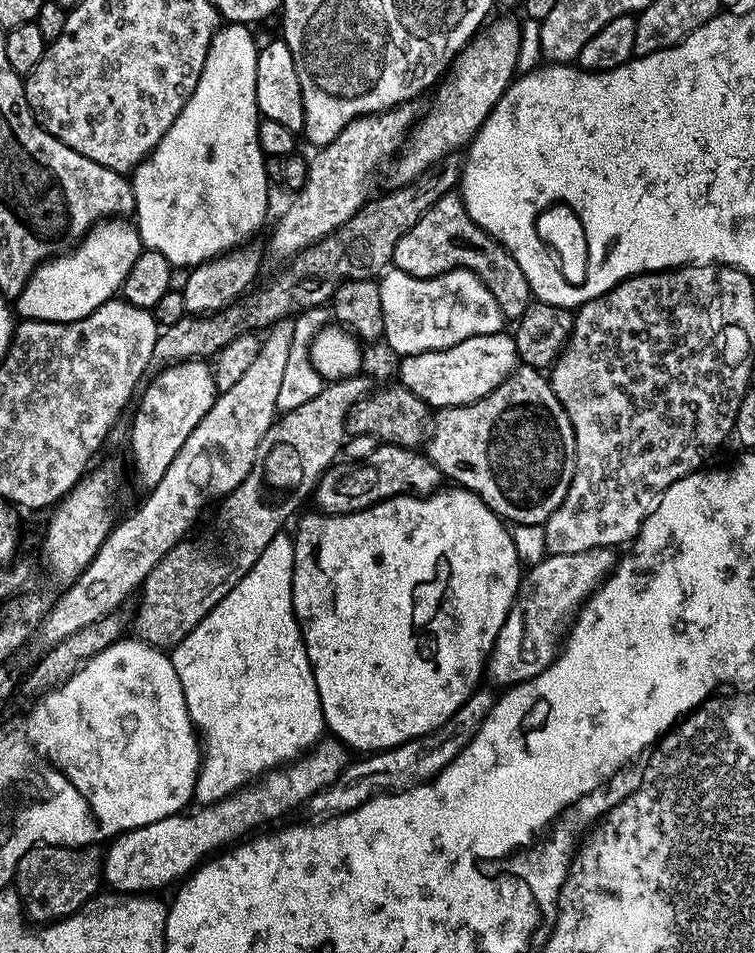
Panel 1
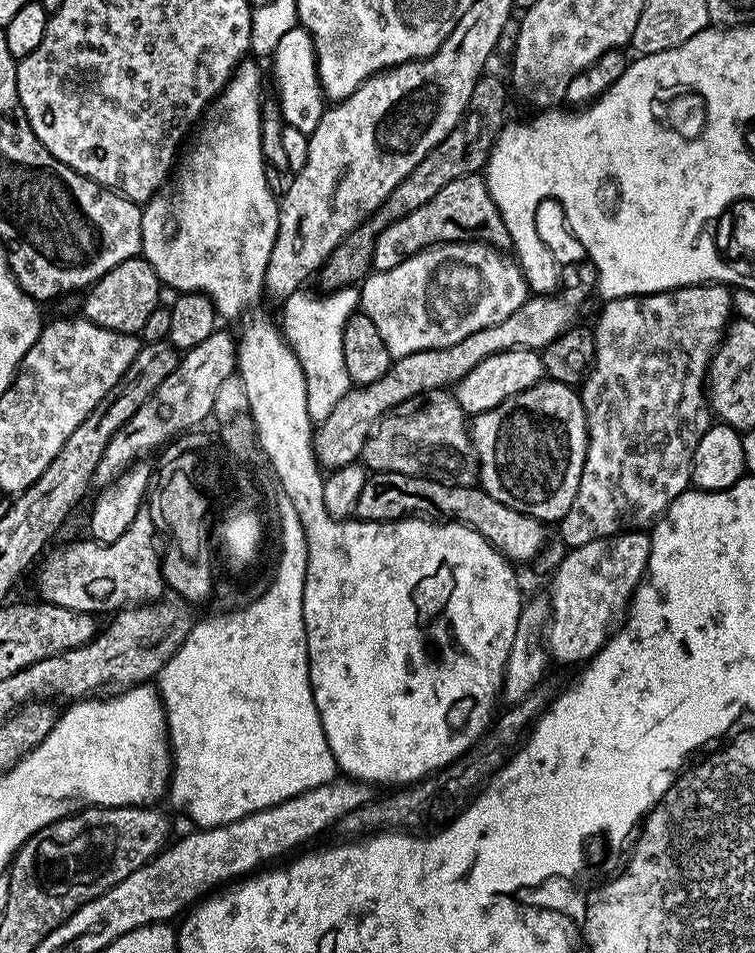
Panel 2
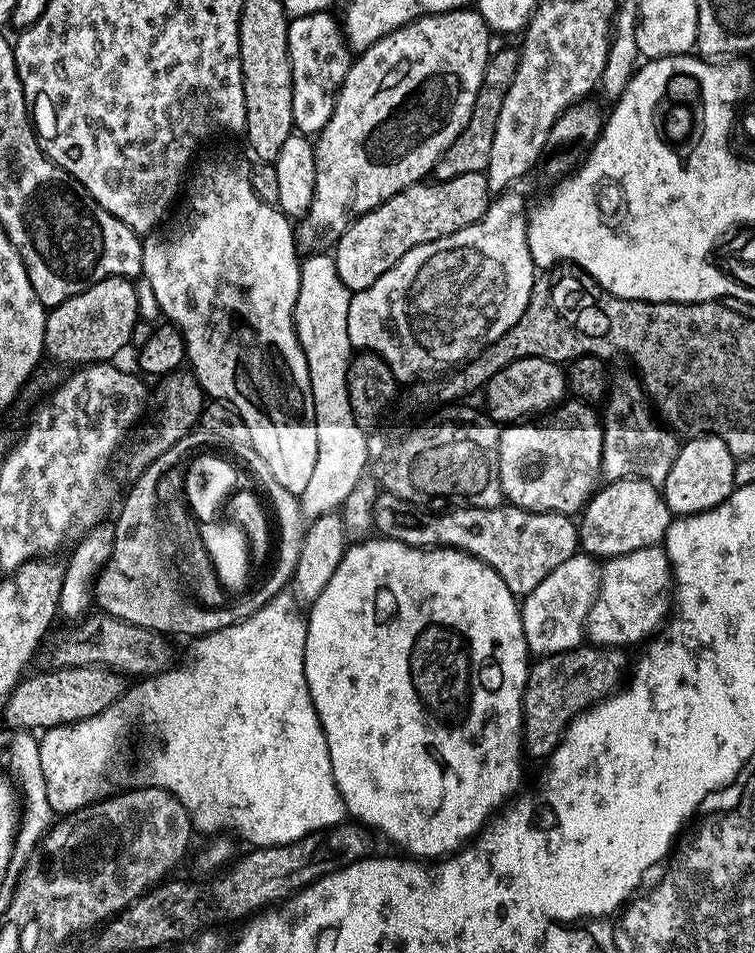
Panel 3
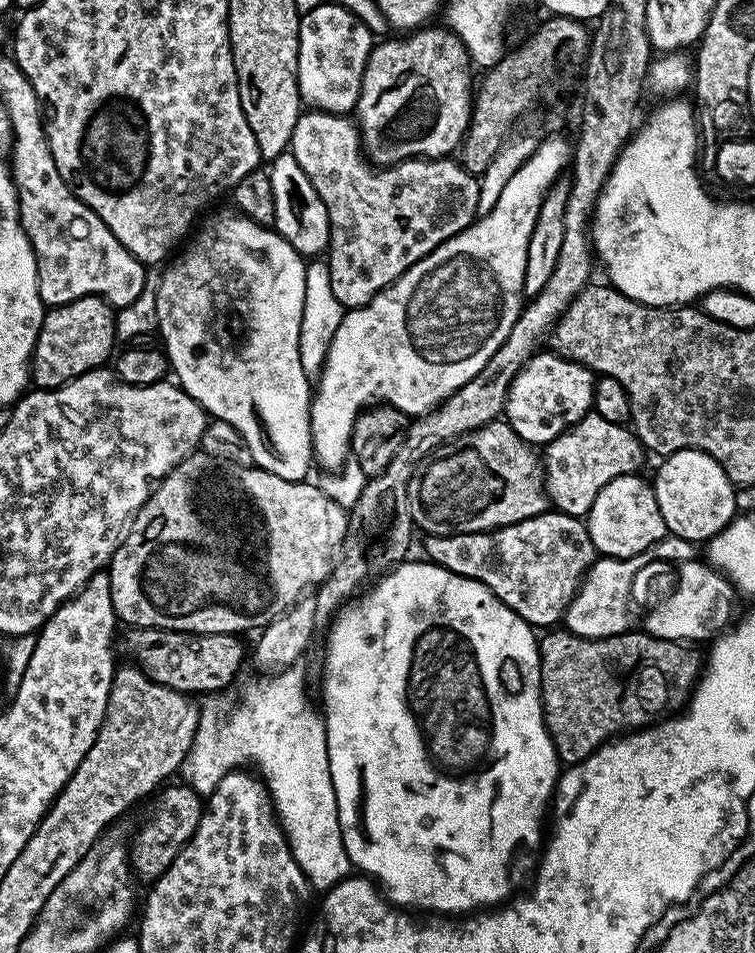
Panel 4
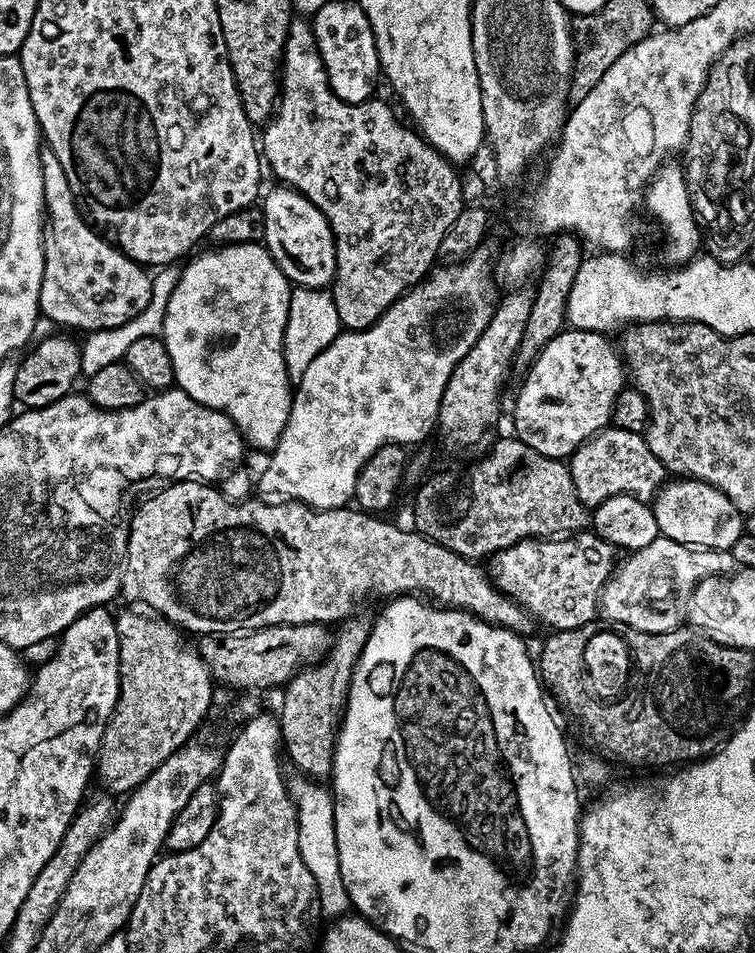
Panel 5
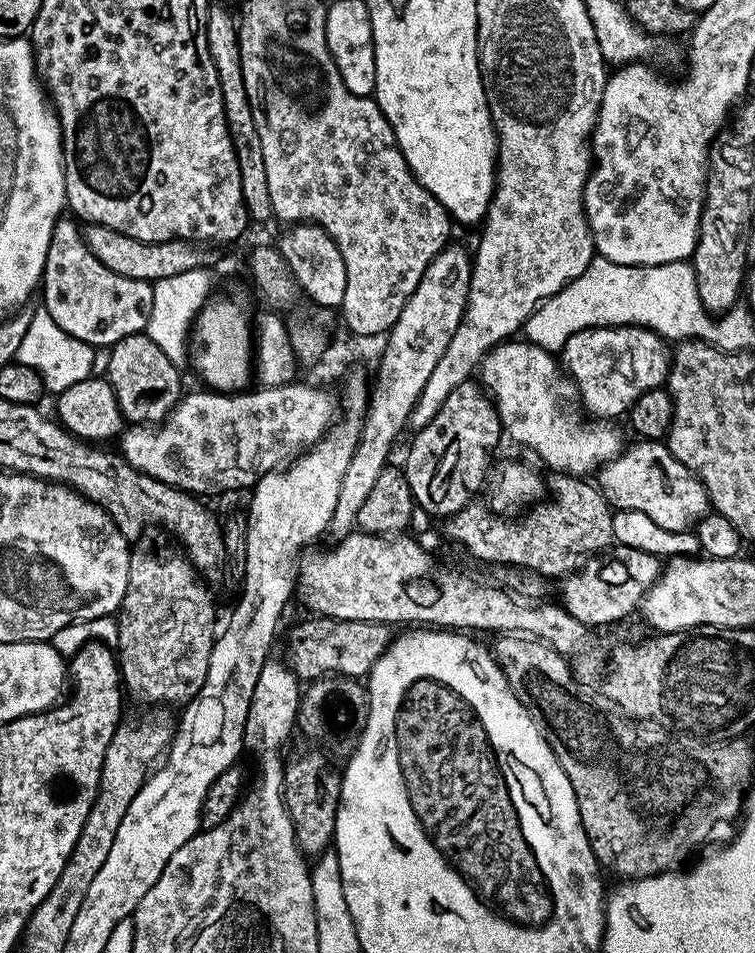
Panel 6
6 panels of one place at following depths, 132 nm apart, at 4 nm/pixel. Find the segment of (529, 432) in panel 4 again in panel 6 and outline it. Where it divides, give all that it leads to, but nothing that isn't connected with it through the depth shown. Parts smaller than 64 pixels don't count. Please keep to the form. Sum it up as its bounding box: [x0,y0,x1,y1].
[562,326,672,418]

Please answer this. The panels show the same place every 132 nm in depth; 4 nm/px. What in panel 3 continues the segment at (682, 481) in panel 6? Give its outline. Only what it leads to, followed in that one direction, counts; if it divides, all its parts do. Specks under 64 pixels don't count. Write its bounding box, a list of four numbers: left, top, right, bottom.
[498,398,604,513]

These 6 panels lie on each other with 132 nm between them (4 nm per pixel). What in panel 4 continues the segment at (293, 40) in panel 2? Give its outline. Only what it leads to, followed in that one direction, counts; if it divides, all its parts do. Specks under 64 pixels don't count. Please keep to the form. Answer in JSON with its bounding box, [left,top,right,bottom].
[297,2,374,114]

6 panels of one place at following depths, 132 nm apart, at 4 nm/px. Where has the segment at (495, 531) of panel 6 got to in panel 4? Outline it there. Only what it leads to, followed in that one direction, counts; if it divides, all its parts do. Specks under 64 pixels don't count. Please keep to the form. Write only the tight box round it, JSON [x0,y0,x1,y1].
[408,419,550,536]

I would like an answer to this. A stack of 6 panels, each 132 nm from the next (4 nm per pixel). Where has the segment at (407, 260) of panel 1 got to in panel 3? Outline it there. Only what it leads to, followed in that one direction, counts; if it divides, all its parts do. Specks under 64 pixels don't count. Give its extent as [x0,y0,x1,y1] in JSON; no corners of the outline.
[334,173,490,292]

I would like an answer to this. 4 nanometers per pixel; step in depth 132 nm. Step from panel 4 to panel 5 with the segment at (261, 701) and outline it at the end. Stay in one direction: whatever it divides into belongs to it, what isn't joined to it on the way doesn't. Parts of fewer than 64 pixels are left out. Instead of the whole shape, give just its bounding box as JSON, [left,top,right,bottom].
[288,774,350,918]

